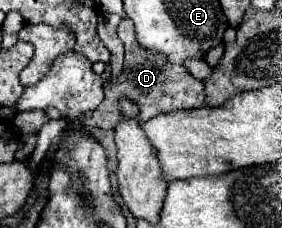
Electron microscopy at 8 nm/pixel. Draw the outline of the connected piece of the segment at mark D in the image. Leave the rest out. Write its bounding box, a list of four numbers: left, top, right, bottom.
[86,19,206,129]

